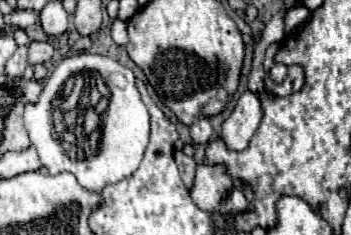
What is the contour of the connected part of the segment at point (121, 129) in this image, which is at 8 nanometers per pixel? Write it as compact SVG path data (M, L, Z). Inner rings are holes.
M82 52L78 56L64 58L56 70L46 78L44 90L40 94L40 100L36 104L28 104L24 112L24 126L30 136L32 146L38 150L38 156L42 160L42 166L50 174L60 174L60 172L72 172L78 180L78 184L90 192L102 192L104 186L120 182L122 178L130 176L148 146L148 134L150 134L150 116L140 100L138 88L134 84L134 74L126 66L118 64L110 56L100 56L100 54L90 54ZM96 70L108 90L110 90L110 104L106 112L100 116L100 130L98 134L90 136L76 136L68 134L68 126L64 122L64 116L54 116L54 100L62 94L64 82L76 74L84 74Z

